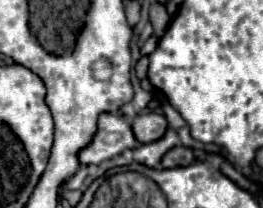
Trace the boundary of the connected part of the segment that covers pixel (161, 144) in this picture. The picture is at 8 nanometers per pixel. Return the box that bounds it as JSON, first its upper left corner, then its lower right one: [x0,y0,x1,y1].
[134,128,180,168]

